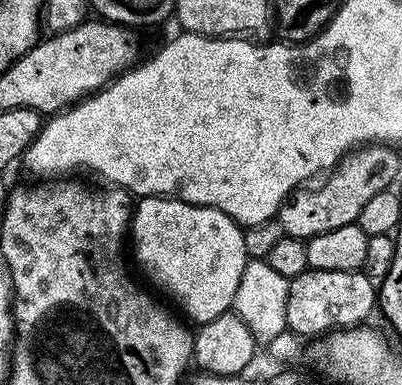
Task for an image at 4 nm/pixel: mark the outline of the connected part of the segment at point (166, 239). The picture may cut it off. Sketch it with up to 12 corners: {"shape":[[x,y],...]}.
{"shape":[[145,196],[130,248],[193,325],[229,311],[250,259],[222,210]]}

